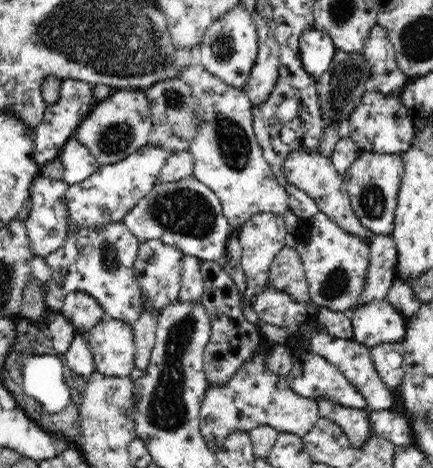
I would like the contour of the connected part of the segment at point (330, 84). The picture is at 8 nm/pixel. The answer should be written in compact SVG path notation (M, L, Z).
M337 50L330 68L317 81L319 104L326 122L341 123L349 120L356 106L356 100L366 92L366 81L371 77L369 66L362 52L342 52Z

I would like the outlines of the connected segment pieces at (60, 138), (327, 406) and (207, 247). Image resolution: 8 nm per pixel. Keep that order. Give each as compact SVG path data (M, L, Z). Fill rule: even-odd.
M74 79L62 81L58 102L54 102L54 104L48 103L46 110L42 114L40 124L34 130L32 140L34 143L34 155L36 162L40 166L59 158L60 151L64 148L66 141L74 136L76 127L90 114L91 110L94 110L98 102L92 89L93 84L86 81Z
M316 398L319 415L332 419L347 434L349 441L355 448L362 448L366 438L374 436L372 423L368 419L367 409L348 408L325 398Z
M193 174L178 182L157 183L144 198L136 202L136 206L132 206L130 212L126 212L123 224L140 244L159 239L184 255L218 263L222 268L229 267L226 244L232 233L229 232L228 217L222 213L222 201Z

